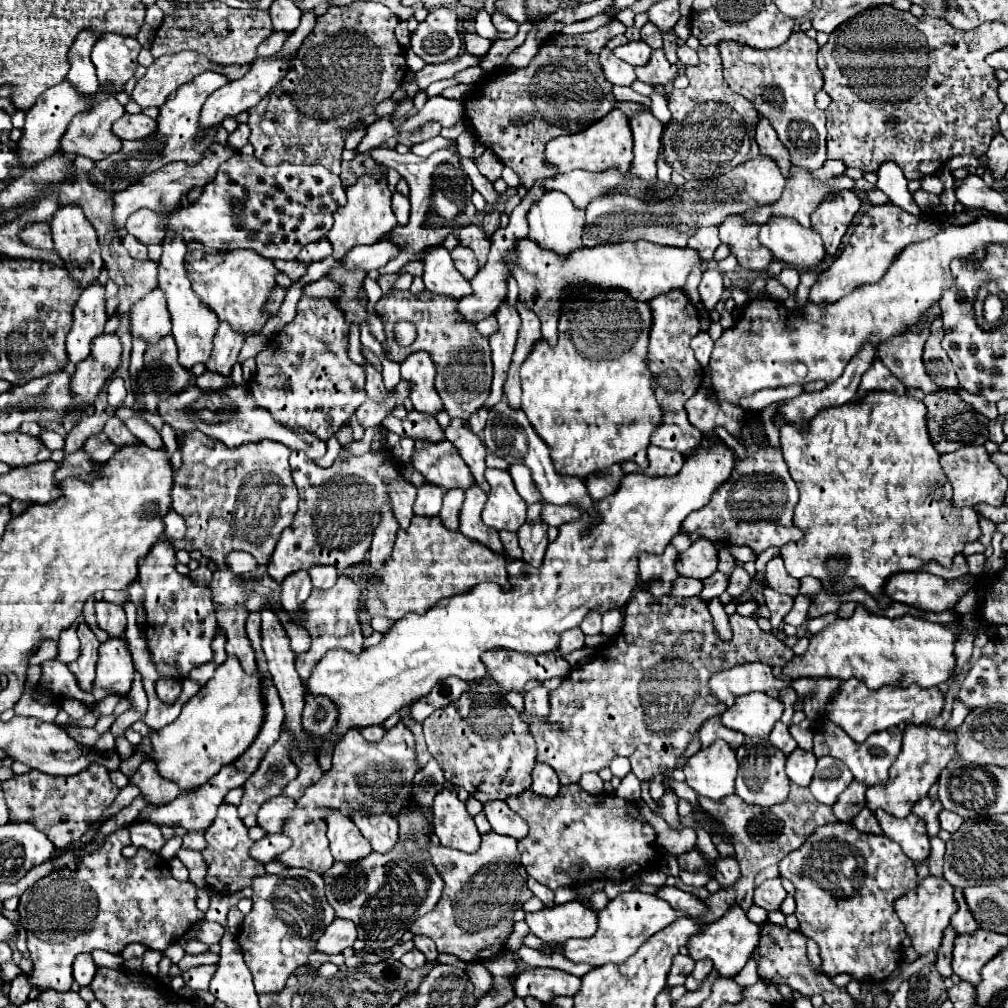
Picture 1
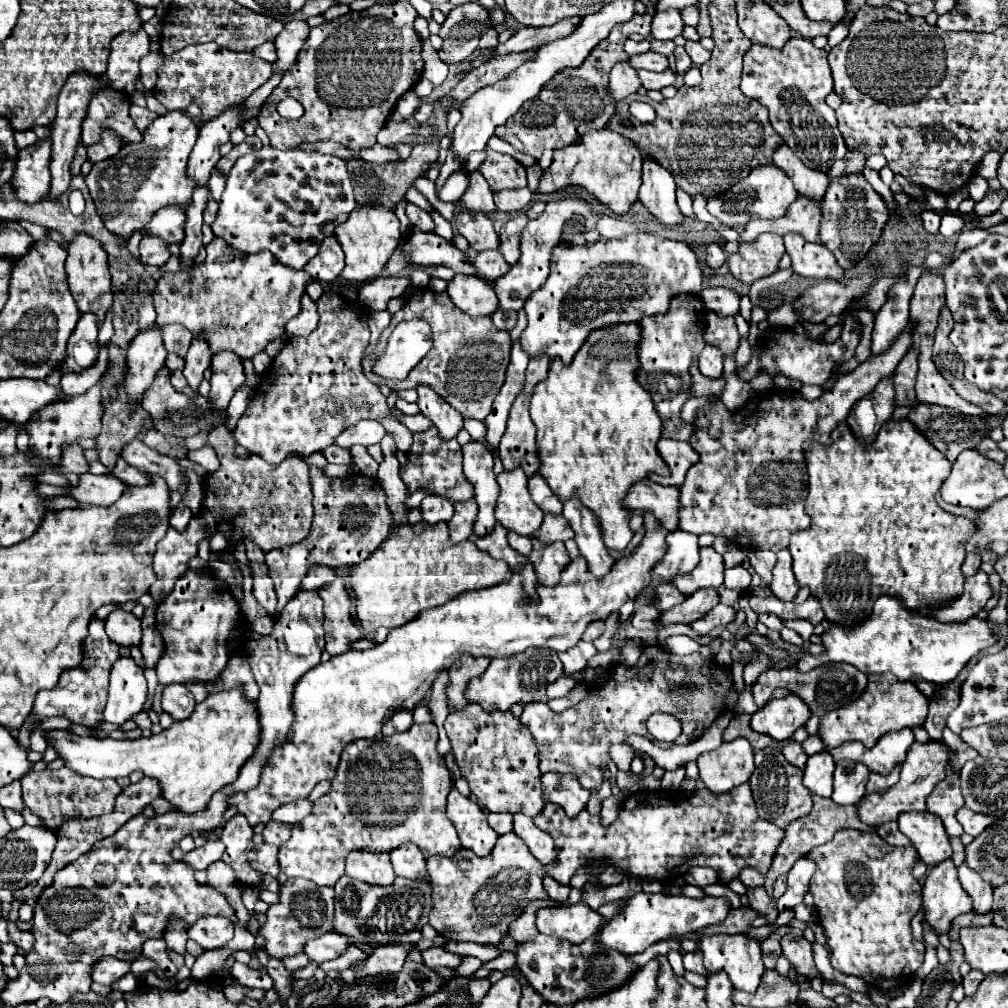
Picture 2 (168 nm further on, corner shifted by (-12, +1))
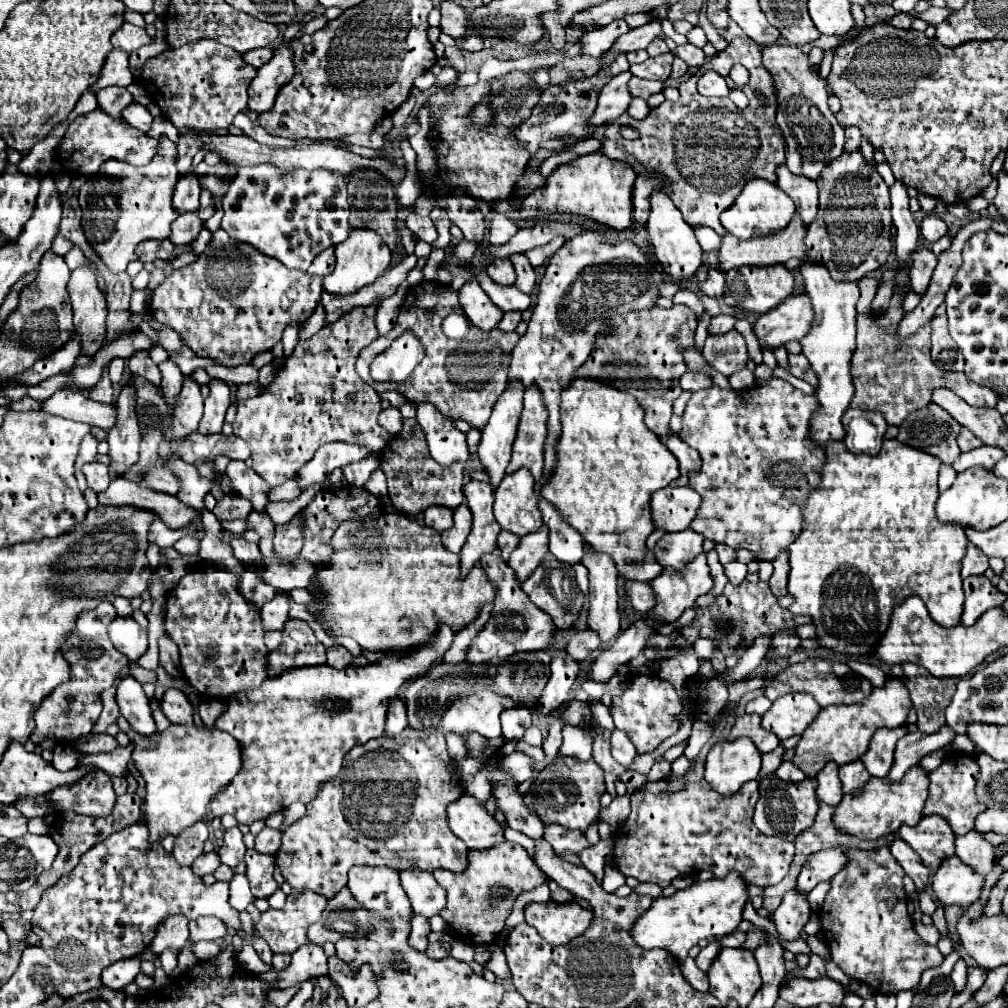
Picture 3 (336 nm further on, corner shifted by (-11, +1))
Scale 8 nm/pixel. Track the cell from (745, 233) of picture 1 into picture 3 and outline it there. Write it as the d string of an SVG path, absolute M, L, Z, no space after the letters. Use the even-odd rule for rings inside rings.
M784 265L774 267L740 267L726 273L724 285L724 303L736 313L768 313L772 307L778 307L786 297L792 295L794 275Z

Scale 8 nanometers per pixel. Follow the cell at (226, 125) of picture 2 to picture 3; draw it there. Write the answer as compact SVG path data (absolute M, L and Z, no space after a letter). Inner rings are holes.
M184 175L180 177L176 189L174 189L174 197L172 197L172 207L176 207L176 211L184 213L184 211L198 211L200 203L198 203L198 193L200 193L200 183L194 175Z

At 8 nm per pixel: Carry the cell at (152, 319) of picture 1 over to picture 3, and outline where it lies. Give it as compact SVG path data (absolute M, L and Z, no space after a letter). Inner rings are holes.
M126 385L116 401L118 423L108 431L108 457L112 477L124 477L124 473L138 461L140 447L140 425L136 419L136 391L132 385Z

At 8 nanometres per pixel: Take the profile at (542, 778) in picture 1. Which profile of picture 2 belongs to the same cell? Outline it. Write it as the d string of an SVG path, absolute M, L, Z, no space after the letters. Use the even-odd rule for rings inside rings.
M553 773L543 775L545 799L559 803L569 817L575 817L581 809L585 809L589 801L587 791L583 793L583 789L577 785L579 783L571 775L553 775Z

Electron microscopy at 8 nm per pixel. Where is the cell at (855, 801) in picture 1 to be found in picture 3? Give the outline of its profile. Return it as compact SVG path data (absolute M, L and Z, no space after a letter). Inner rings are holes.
M944 725L938 733L932 733L932 735L926 735L926 733L920 733L920 731L906 733L896 745L896 755L894 755L890 779L892 781L902 779L904 773L910 767L914 767L924 755L950 745L954 741L954 737L956 737L956 733L948 725Z

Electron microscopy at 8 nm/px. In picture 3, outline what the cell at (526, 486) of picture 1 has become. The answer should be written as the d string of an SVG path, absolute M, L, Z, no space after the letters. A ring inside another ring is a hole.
M540 499L540 511L544 517L544 525L550 529L550 541L548 541L550 553L560 563L566 563L566 565L582 563L584 539L580 539L580 533L568 527L568 523L560 517L560 513L552 509L550 503L544 499Z

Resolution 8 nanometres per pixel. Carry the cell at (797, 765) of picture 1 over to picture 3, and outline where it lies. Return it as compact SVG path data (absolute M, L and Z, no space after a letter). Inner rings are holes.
M828 761L826 767L818 773L816 781L818 781L818 799L822 803L828 803L828 805L836 807L840 803L842 795L844 795L842 793L842 783L838 779L838 765Z

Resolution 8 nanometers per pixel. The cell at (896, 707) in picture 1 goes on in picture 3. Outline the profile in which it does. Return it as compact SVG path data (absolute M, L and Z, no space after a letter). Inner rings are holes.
M886 679L886 685L882 689L874 687L870 697L864 699L862 703L832 705L822 709L820 715L816 717L816 723L812 723L798 741L792 761L796 763L796 767L804 771L808 779L814 779L826 761L834 761L838 765L856 761L868 749L872 733L880 727L888 727L888 729L902 727L906 723L906 715L910 707L912 701L904 683L900 679Z

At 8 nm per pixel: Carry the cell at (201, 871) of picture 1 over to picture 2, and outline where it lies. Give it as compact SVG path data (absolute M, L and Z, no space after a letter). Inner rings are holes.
M223 861L211 863L207 867L207 885L223 891L223 895L229 899L229 905L235 909L235 915L237 915L241 927L245 927L249 921L249 911L245 909L245 905L241 901L241 889L237 887L237 879L235 879L231 867Z

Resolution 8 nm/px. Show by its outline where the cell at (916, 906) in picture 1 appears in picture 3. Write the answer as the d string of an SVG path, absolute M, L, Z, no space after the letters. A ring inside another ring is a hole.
M956 855L944 859L932 879L932 891L944 907L962 905L968 907L980 897L984 875L976 875L972 867L964 865Z

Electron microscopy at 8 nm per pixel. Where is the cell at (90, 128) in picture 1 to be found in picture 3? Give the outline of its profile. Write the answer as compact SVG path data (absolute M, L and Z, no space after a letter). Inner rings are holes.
M106 87L106 89L100 89L96 93L96 97L98 97L100 109L104 109L106 113L110 113L112 117L120 117L122 109L126 105L130 105L132 99L134 99L130 95L130 91L124 89L124 87Z

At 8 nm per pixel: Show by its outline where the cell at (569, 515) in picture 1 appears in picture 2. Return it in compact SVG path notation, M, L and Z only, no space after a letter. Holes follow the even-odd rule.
M545 515L541 527L533 537L539 537L541 543L553 543L553 541L567 541L573 539L573 531L569 531L569 523L565 523L563 515Z

